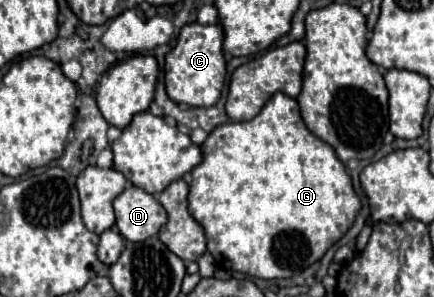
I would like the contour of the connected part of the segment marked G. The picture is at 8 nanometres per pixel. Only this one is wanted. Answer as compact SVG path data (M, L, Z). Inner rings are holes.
M274 93L250 121L218 125L202 143L202 163L192 169L188 209L204 227L216 265L260 279L284 279L316 263L354 223L362 201L336 151L308 131L298 101Z

